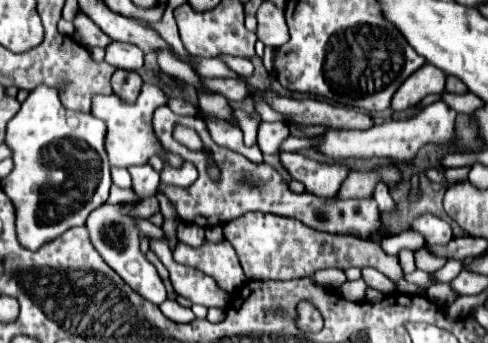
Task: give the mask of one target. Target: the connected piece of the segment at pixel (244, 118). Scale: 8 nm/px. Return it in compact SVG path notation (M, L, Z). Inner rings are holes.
M233 108L233 118L235 118L237 126L241 128L241 132L243 132L243 136L245 136L245 144L251 146L251 144L255 142L255 138L257 138L257 128L259 128L259 124L261 124L259 112L257 112L257 110L247 112L247 110L243 110L243 108Z

